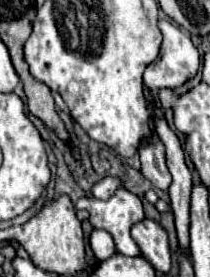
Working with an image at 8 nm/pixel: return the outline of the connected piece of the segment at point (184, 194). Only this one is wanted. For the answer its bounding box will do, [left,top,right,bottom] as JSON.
[156,99,192,251]

